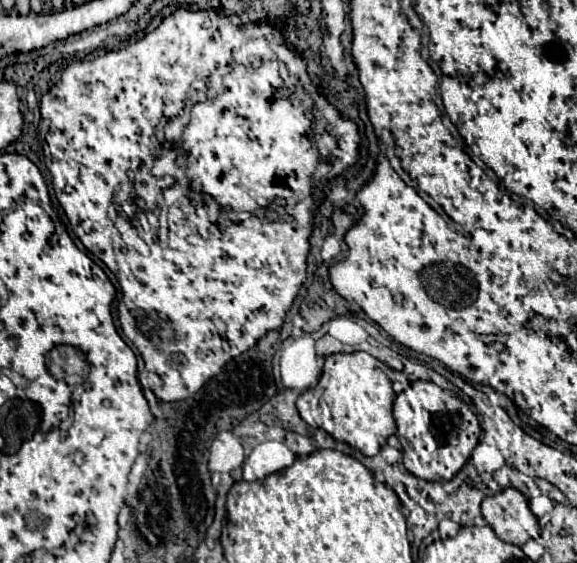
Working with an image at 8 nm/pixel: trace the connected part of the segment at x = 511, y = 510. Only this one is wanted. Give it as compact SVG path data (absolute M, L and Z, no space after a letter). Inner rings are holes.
M515 488L485 498L481 514L503 542L523 546L527 540L539 538L537 518L531 514L527 498Z

